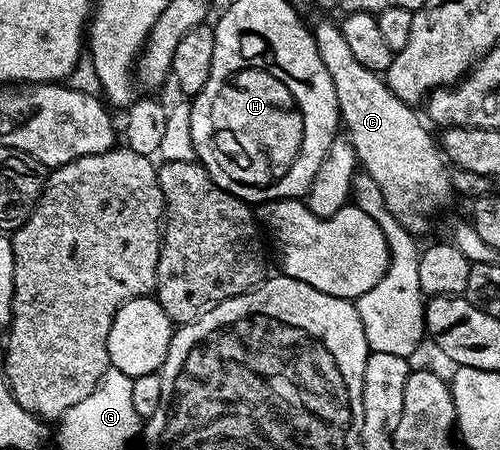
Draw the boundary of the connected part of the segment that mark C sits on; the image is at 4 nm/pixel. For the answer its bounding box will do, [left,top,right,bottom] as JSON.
[312,21,456,236]

